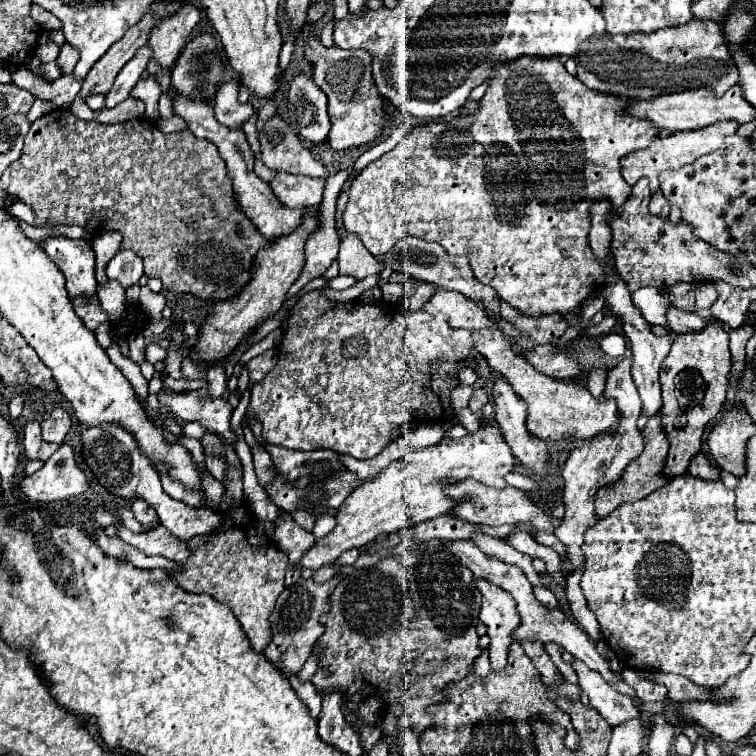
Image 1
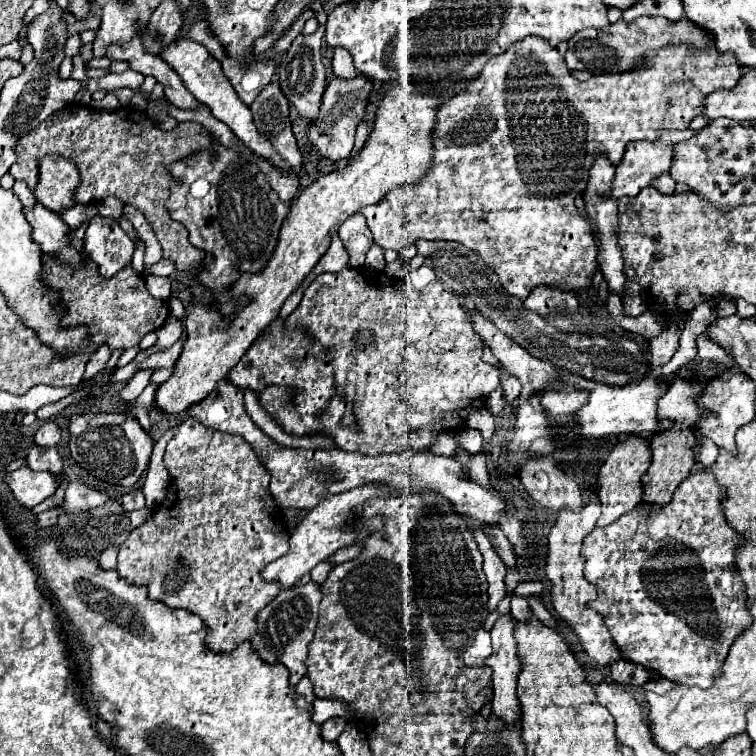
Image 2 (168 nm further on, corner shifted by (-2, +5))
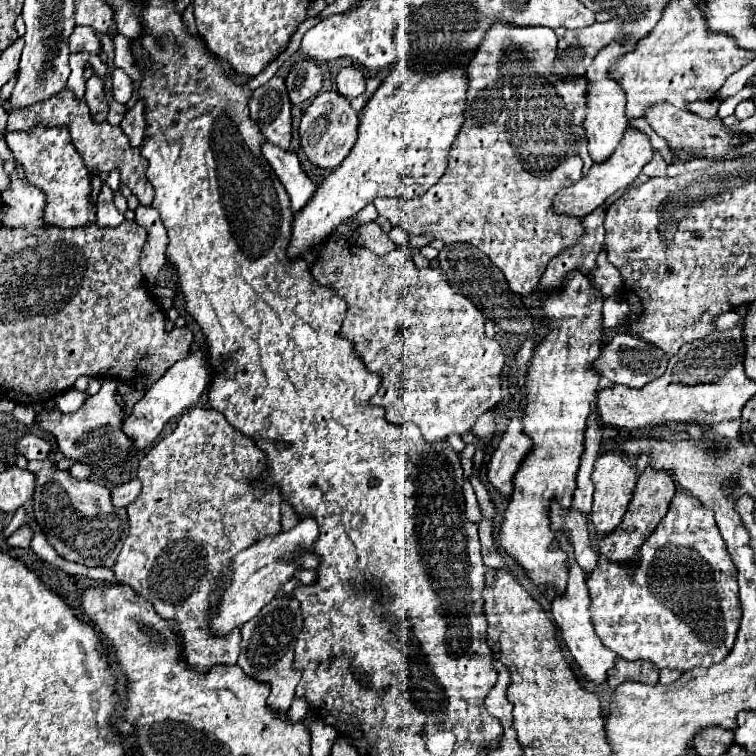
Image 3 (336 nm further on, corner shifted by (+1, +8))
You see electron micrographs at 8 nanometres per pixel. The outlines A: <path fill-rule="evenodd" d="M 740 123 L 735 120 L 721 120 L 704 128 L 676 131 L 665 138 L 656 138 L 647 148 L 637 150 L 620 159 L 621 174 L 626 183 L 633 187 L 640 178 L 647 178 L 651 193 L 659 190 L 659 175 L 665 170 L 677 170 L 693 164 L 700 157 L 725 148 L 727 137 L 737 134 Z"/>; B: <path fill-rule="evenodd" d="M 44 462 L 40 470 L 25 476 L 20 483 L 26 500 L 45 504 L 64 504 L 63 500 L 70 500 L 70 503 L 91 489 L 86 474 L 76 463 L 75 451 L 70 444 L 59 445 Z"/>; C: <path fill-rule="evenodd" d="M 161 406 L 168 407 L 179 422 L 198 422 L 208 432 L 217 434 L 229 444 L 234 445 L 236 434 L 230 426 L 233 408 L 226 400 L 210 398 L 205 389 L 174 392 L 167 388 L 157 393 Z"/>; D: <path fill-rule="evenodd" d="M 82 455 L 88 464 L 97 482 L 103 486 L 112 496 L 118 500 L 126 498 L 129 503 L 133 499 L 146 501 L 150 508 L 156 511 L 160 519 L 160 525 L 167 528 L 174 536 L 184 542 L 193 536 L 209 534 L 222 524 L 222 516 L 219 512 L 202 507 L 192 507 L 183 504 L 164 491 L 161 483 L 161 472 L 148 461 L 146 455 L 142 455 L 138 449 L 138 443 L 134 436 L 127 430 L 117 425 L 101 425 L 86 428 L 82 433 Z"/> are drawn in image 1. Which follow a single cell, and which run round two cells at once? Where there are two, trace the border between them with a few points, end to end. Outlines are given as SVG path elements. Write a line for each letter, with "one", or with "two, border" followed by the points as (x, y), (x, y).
A: one
B: one
C: one
D: one

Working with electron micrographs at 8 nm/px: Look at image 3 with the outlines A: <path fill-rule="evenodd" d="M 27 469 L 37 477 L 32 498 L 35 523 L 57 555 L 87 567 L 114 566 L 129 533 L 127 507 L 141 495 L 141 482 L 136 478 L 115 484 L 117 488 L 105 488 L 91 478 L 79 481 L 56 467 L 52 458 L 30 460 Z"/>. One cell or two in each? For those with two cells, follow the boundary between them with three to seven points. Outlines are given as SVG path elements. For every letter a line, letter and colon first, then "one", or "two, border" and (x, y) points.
A: two, border (111, 488), (111, 502), (117, 507), (126, 507)

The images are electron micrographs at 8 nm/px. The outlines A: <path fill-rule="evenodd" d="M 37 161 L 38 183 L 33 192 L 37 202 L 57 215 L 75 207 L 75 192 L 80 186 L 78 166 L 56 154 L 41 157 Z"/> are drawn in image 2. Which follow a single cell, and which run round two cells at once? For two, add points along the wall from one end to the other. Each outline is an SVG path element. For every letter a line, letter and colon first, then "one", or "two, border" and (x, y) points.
A: one

